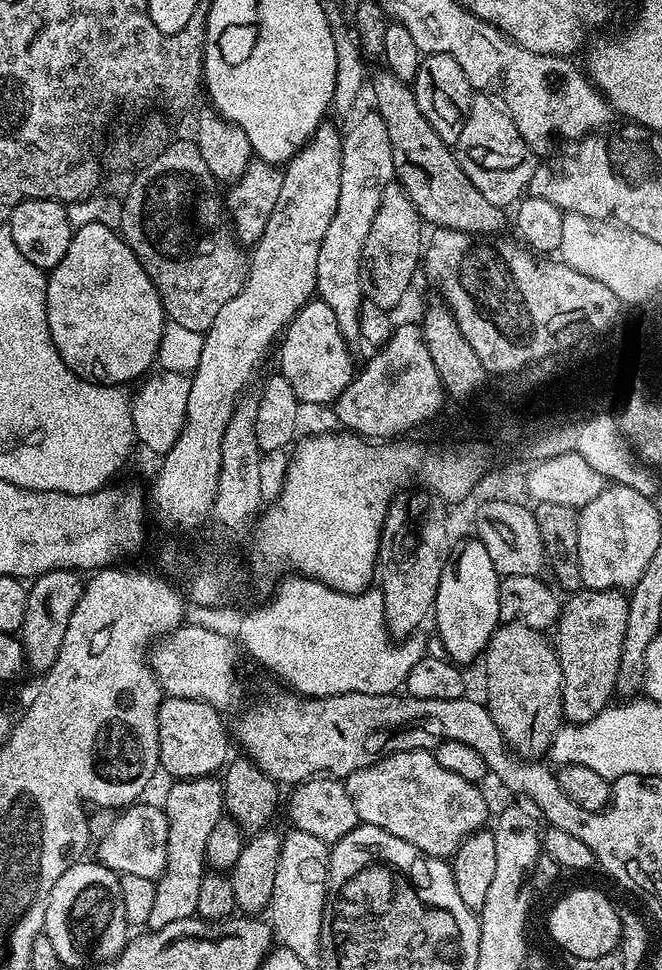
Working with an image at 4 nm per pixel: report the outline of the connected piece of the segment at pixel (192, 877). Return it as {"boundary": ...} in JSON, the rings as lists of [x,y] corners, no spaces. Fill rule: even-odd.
{"boundary":[[[216,776],[197,780],[177,780],[164,796],[162,807],[168,819],[166,866],[156,881],[154,907],[147,922],[149,929],[170,926],[170,922],[191,921],[196,916],[198,889],[206,874],[206,842],[220,821],[224,807],[224,785]]]}

